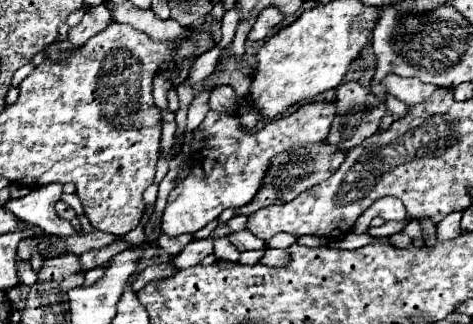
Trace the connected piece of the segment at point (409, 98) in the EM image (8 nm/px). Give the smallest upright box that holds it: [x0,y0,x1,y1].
[381,75,437,107]

